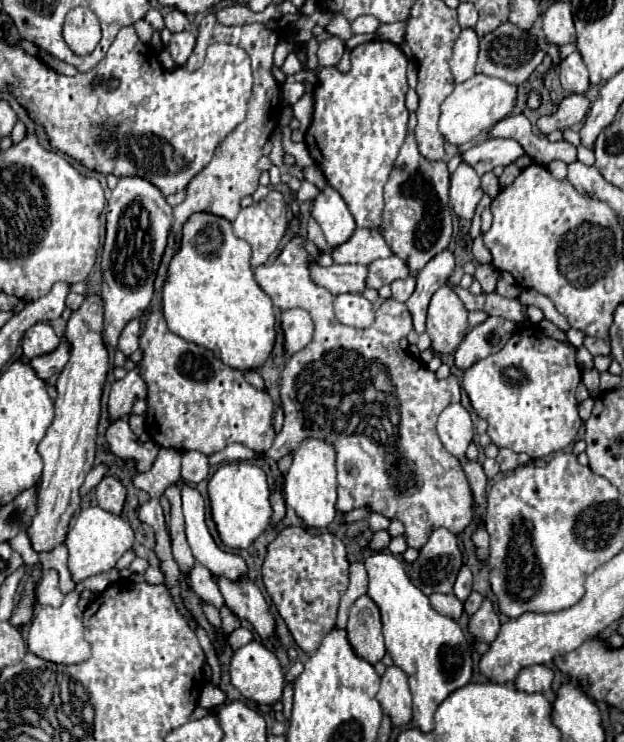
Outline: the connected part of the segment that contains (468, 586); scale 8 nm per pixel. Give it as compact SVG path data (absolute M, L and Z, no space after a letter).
M464 564L456 576L456 582L454 582L454 594L464 602L468 598L468 594L472 592L472 572L470 568Z

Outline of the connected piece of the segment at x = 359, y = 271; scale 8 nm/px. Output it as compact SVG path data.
M312 262L312 280L328 288L334 296L338 294L362 294L366 290L368 266L366 264L332 264L328 268Z

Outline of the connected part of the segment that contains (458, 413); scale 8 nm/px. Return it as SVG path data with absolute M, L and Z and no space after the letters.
M450 404L448 408L442 410L436 430L444 448L458 460L464 460L466 448L474 438L470 412L462 404Z

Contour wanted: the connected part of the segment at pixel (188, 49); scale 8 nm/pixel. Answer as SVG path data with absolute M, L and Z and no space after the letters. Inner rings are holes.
M184 30L184 32L172 34L172 40L166 46L166 50L172 54L172 58L176 60L176 64L184 66L186 60L188 60L188 56L192 54L194 46L196 46L196 36L190 30Z

